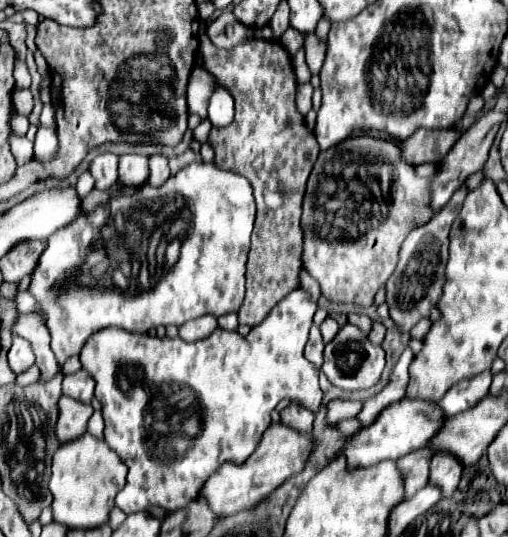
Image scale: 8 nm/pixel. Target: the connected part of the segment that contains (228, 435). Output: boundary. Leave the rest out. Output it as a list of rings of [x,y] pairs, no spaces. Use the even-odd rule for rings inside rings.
[[[297,288],[269,312],[265,322],[251,328],[247,338],[221,328],[197,342],[183,342],[181,338],[167,336],[157,338],[147,334],[129,334],[121,328],[101,330],[101,334],[89,338],[81,350],[81,364],[95,380],[95,398],[101,402],[105,418],[105,442],[129,468],[127,484],[117,494],[115,506],[125,514],[143,512],[151,506],[165,508],[167,514],[185,508],[199,496],[203,484],[223,462],[241,464],[255,452],[263,432],[271,424],[271,412],[283,398],[305,404],[309,410],[317,412],[323,398],[319,388],[319,370],[303,358],[315,310],[317,304],[311,296]],[[177,398],[187,398],[187,406],[201,406],[201,432],[191,438],[181,456],[173,458],[173,406],[185,406]]]

